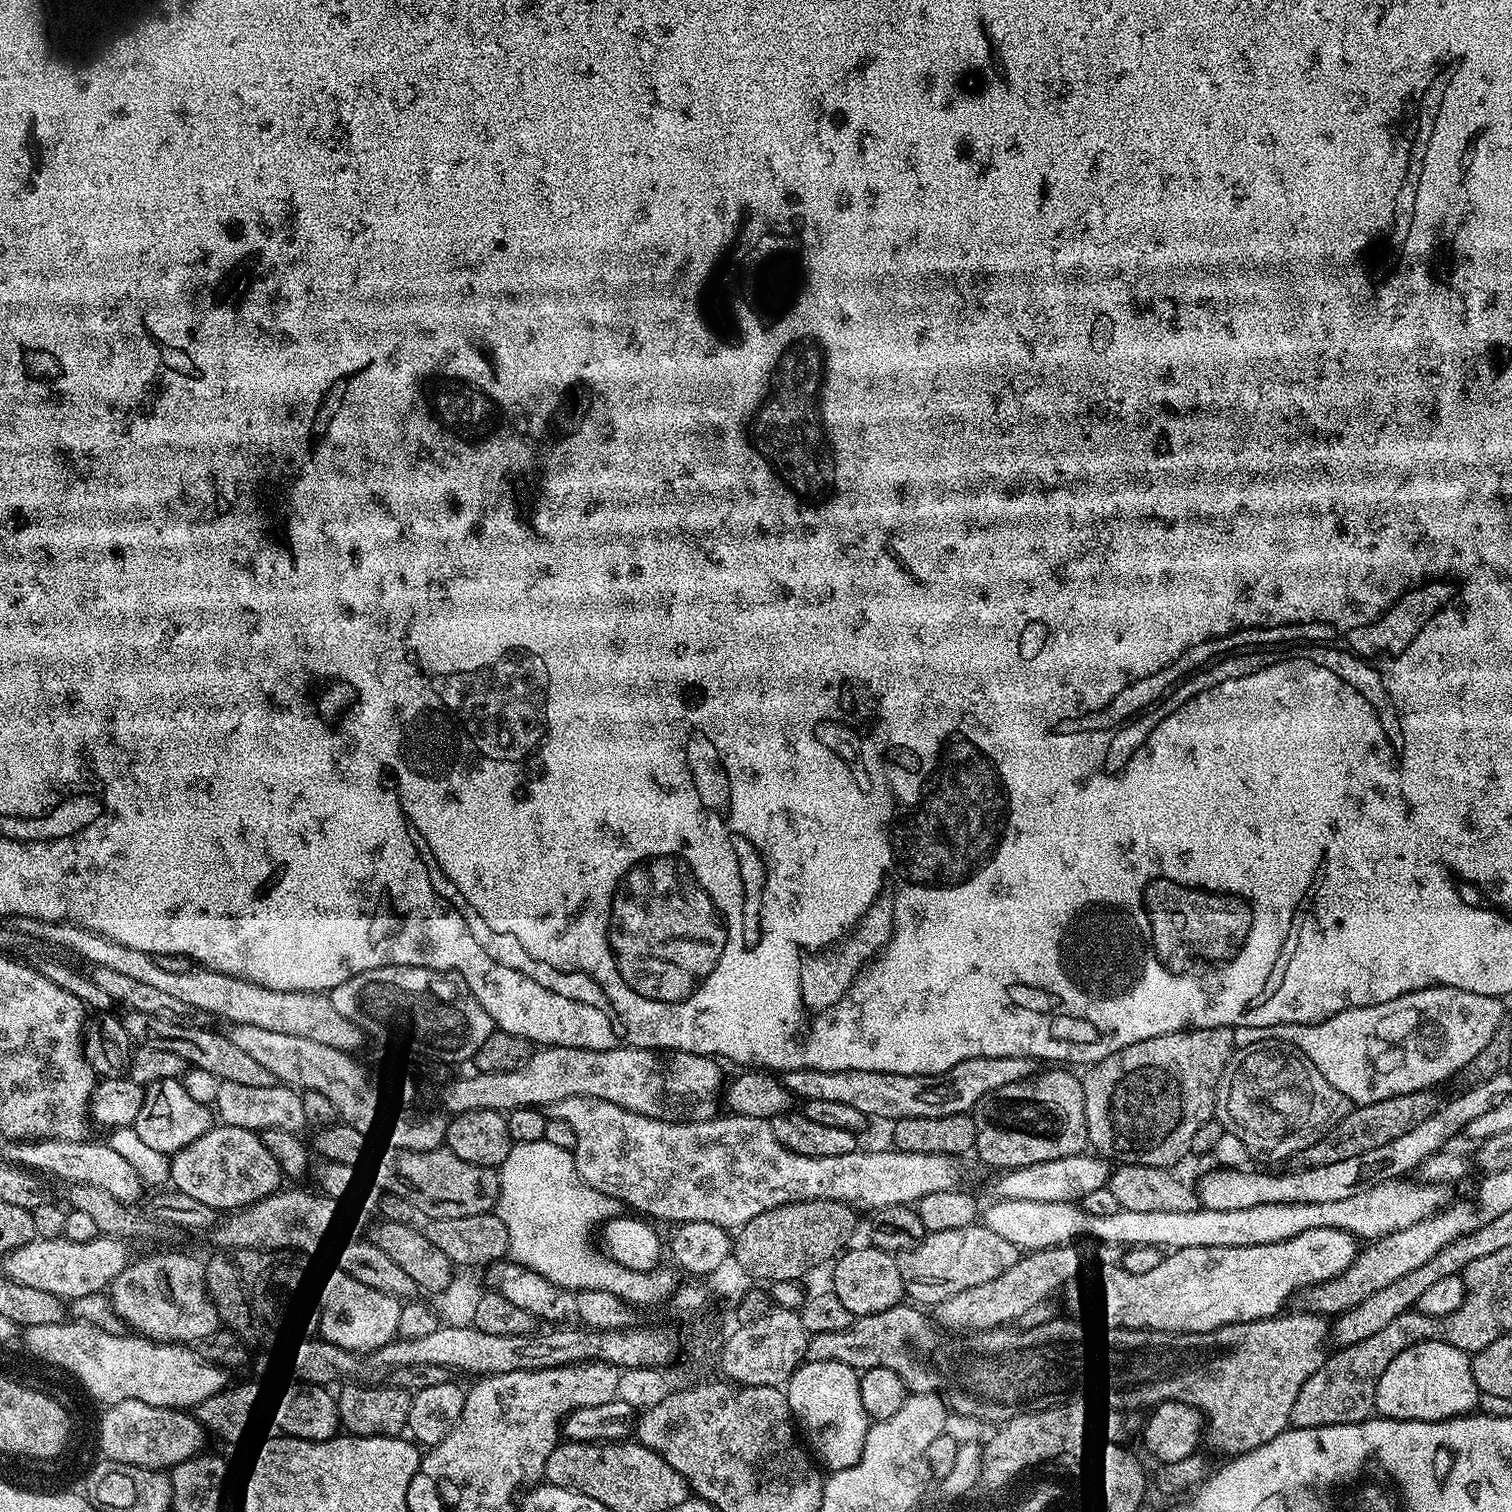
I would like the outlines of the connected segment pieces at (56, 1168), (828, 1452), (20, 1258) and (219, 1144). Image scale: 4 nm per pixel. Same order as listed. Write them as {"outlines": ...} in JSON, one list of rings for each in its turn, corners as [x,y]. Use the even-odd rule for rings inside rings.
{"outlines":[[[[39,1139],[37,1141],[15,1141],[7,1146],[5,1156],[11,1163],[22,1165],[31,1171],[52,1174],[68,1184],[95,1186],[106,1191],[120,1203],[134,1204],[144,1184],[129,1162],[111,1149],[106,1142],[91,1140]]],[[[804,1362],[789,1377],[786,1395],[793,1421],[798,1425],[806,1444],[808,1439],[807,1447],[814,1456],[816,1451],[815,1459],[825,1469],[828,1467],[828,1470],[837,1472],[858,1462],[870,1421],[862,1410],[857,1369],[842,1362]]],[[[96,1234],[93,1237],[93,1240],[37,1238],[26,1242],[26,1246],[18,1246],[3,1257],[2,1274],[14,1282],[22,1282],[22,1286],[34,1286],[34,1290],[46,1290],[46,1294],[54,1294],[65,1302],[81,1298],[82,1295],[101,1293],[112,1277],[118,1275],[124,1268],[125,1241],[103,1234]]],[[[226,1123],[213,1126],[185,1148],[171,1153],[170,1161],[171,1187],[182,1194],[190,1194],[190,1198],[213,1210],[244,1208],[281,1187],[280,1167],[251,1128],[239,1128]]]]}

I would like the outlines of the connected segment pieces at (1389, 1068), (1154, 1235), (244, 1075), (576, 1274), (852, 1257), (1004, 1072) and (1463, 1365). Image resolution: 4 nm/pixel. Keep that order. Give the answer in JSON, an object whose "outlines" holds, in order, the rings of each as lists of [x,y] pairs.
{"outlines":[[[[1443,986],[1420,988],[1416,992],[1408,992],[1405,996],[1399,996],[1390,1002],[1379,1004],[1378,1006],[1348,1008],[1344,1012],[1334,1014],[1330,1019],[1324,1020],[1321,1024],[1275,1024],[1269,1028],[1238,1028],[1235,1029],[1236,1044],[1243,1046],[1253,1044],[1259,1040],[1285,1040],[1294,1046],[1298,1046],[1298,1050],[1302,1050],[1302,1054],[1306,1054],[1306,1058],[1310,1058],[1310,1062],[1314,1062],[1314,1066],[1318,1066],[1318,1070],[1322,1070],[1326,1082],[1330,1082],[1330,1086],[1334,1086],[1342,1094],[1346,1094],[1348,1101],[1357,1106],[1381,1102],[1387,1096],[1410,1094],[1411,1092],[1422,1091],[1424,1089],[1435,1089],[1443,1080],[1450,1079],[1455,1072],[1456,1075],[1463,1073],[1464,1067],[1479,1054],[1486,1046],[1486,1042],[1490,1042],[1490,1038],[1494,1038],[1494,1030],[1498,1030],[1498,1026],[1505,1019],[1504,1004],[1505,1001],[1499,996],[1474,994],[1461,988],[1445,988]]],[[[1404,1178],[1385,1180],[1383,1184],[1374,1184],[1352,1192],[1350,1198],[1338,1198],[1338,1202],[1263,1204],[1262,1206],[1246,1206],[1246,1210],[1210,1210],[1203,1206],[1194,1210],[1126,1210],[1121,1208],[1120,1212],[1106,1217],[1088,1214],[1080,1204],[996,1200],[985,1210],[982,1223],[985,1228],[998,1234],[998,1238],[1006,1238],[1006,1242],[1010,1242],[1015,1248],[1028,1252],[1036,1252],[1039,1248],[1054,1248],[1058,1244],[1072,1244],[1079,1236],[1093,1236],[1100,1244],[1118,1244],[1134,1248],[1154,1246],[1165,1250],[1197,1248],[1198,1246],[1266,1246],[1289,1240],[1311,1228],[1346,1230],[1351,1236],[1371,1242],[1386,1234],[1394,1234],[1394,1230],[1406,1230],[1406,1226],[1414,1226],[1414,1222],[1422,1222],[1422,1218],[1433,1216],[1449,1203],[1449,1189],[1445,1185],[1427,1182],[1407,1184],[1408,1182]]],[[[127,1011],[121,1017],[121,1022],[129,1041],[135,1047],[153,1047],[154,1050],[177,1054],[189,1067],[205,1070],[220,1082],[228,1081],[241,1083],[242,1086],[270,1086],[271,1088],[279,1085],[274,1074],[263,1069],[254,1058],[247,1056],[241,1049],[236,1049],[221,1031],[200,1028],[198,1024],[178,1024],[172,1020],[136,1011]]],[[[550,1142],[513,1143],[510,1154],[506,1154],[504,1163],[499,1165],[500,1203],[498,1214],[502,1222],[506,1222],[506,1230],[510,1234],[508,1251],[511,1259],[523,1268],[534,1270],[546,1278],[572,1292],[586,1290],[602,1290],[614,1294],[630,1306],[636,1306],[636,1280],[640,1280],[640,1272],[624,1268],[616,1260],[606,1258],[603,1251],[592,1249],[592,1231],[605,1221],[621,1215],[622,1205],[619,1200],[610,1198],[598,1190],[594,1190],[580,1177],[576,1168],[576,1157],[573,1153],[562,1150],[562,1146],[550,1146]]],[[[849,1247],[835,1257],[832,1268],[832,1284],[830,1291],[850,1310],[853,1318],[878,1314],[882,1310],[890,1310],[895,1304],[905,1299],[902,1276],[898,1274],[897,1257],[880,1248]]],[[[1007,1056],[1006,1058],[970,1058],[958,1062],[958,1066],[954,1066],[945,1072],[939,1072],[933,1076],[911,1076],[910,1074],[890,1074],[889,1072],[871,1072],[870,1070],[814,1070],[813,1068],[803,1068],[802,1070],[790,1070],[783,1073],[782,1079],[785,1088],[792,1093],[793,1097],[799,1098],[801,1101],[813,1100],[814,1098],[823,1098],[829,1102],[843,1102],[846,1106],[854,1106],[854,1110],[862,1110],[862,1114],[866,1118],[877,1116],[880,1120],[891,1122],[893,1120],[901,1120],[902,1118],[942,1118],[950,1114],[962,1114],[963,1112],[971,1113],[972,1107],[983,1098],[986,1094],[990,1094],[990,1090],[998,1090],[998,1086],[1010,1086],[1012,1083],[1018,1083],[1020,1080],[1026,1080],[1037,1071],[1038,1064],[1035,1060],[1029,1060],[1026,1056]]],[[[1427,1340],[1410,1346],[1386,1366],[1386,1374],[1378,1382],[1376,1412],[1389,1420],[1449,1420],[1452,1416],[1467,1416],[1477,1411],[1481,1391],[1476,1387],[1469,1353],[1441,1340]]]]}

